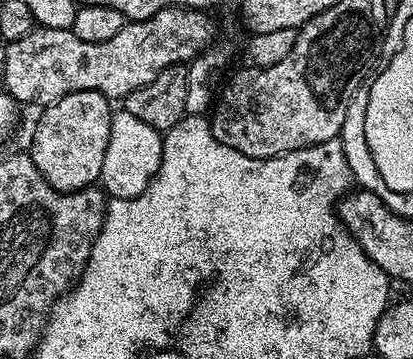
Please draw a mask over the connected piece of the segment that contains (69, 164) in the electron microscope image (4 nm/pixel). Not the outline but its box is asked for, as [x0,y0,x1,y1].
[30,90,111,194]

